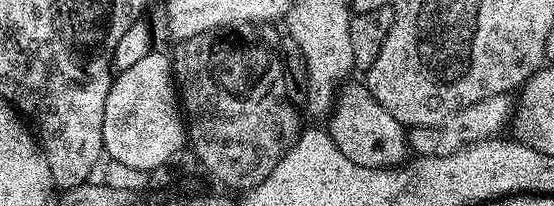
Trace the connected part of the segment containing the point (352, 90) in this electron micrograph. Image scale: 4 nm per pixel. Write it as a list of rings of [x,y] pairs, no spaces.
[[[348,83],[335,97],[333,111],[327,117],[327,131],[335,146],[351,162],[368,168],[395,168],[406,163],[405,155],[411,149],[407,139],[406,125],[401,124],[365,87],[364,83]]]

